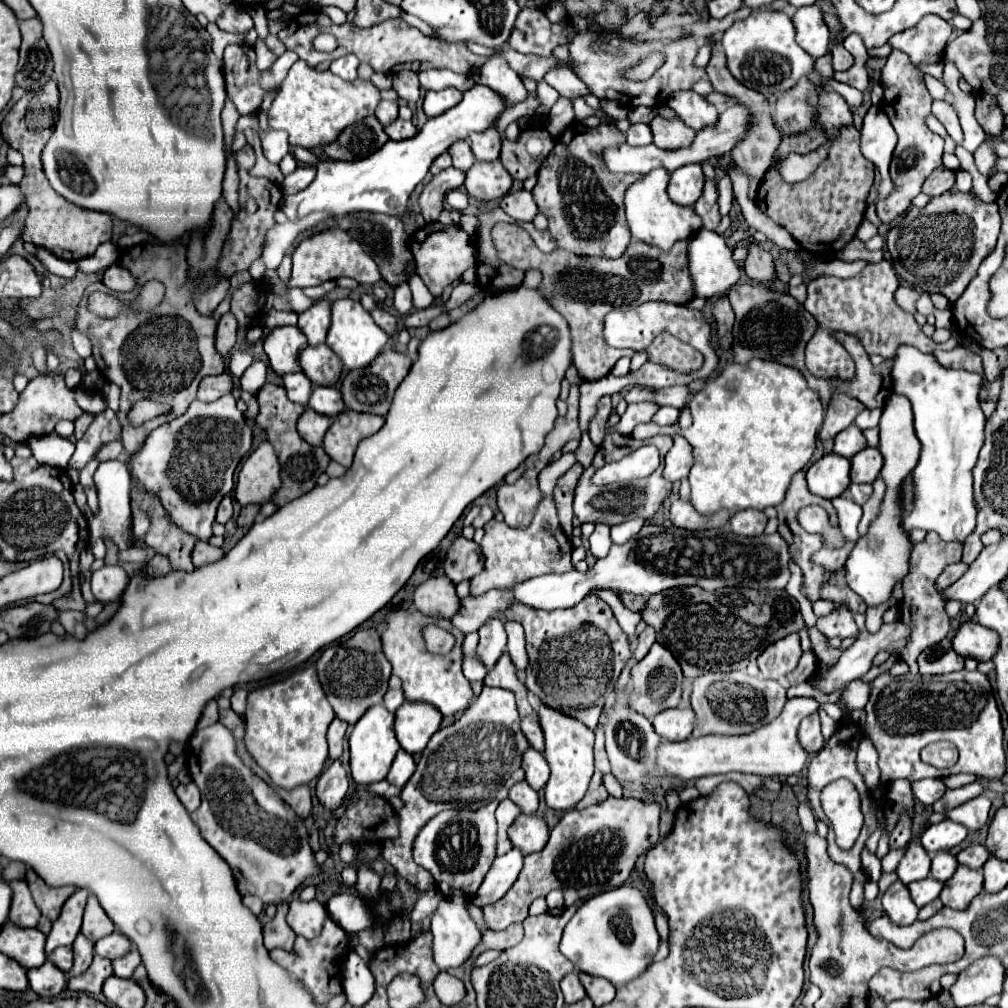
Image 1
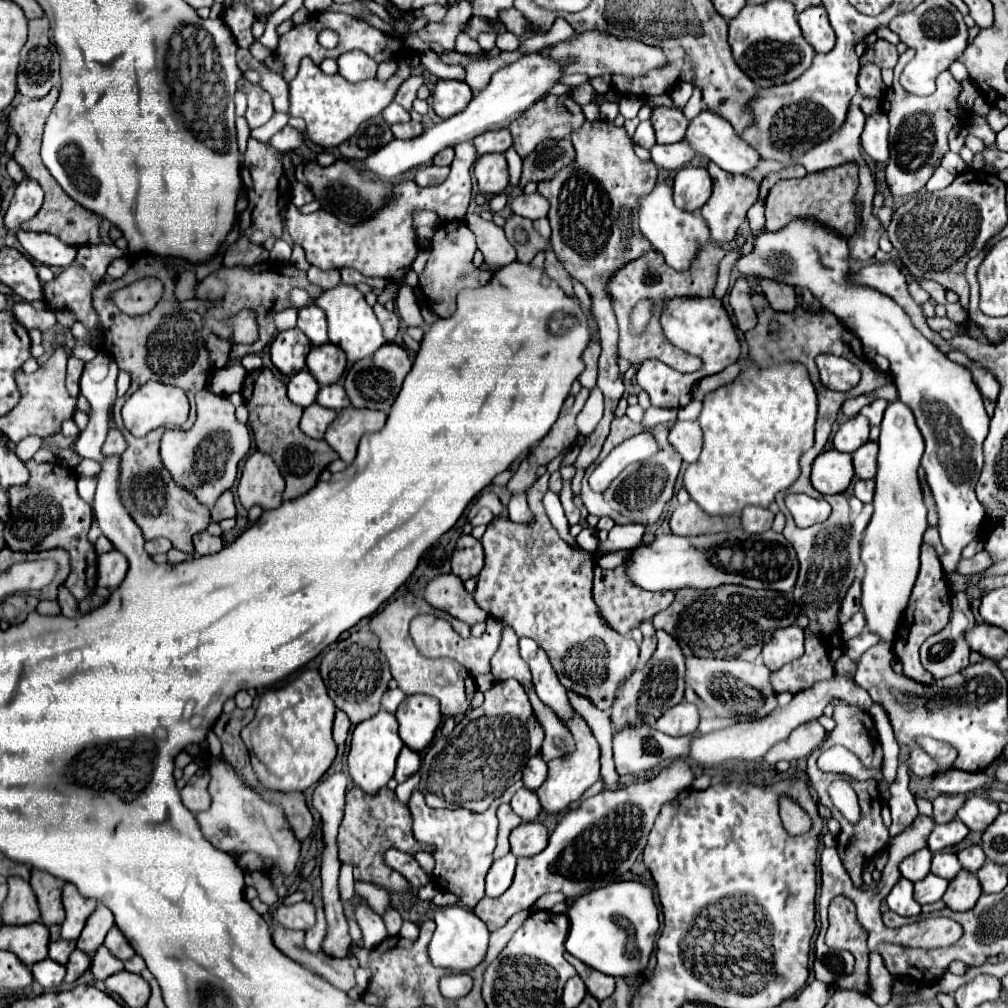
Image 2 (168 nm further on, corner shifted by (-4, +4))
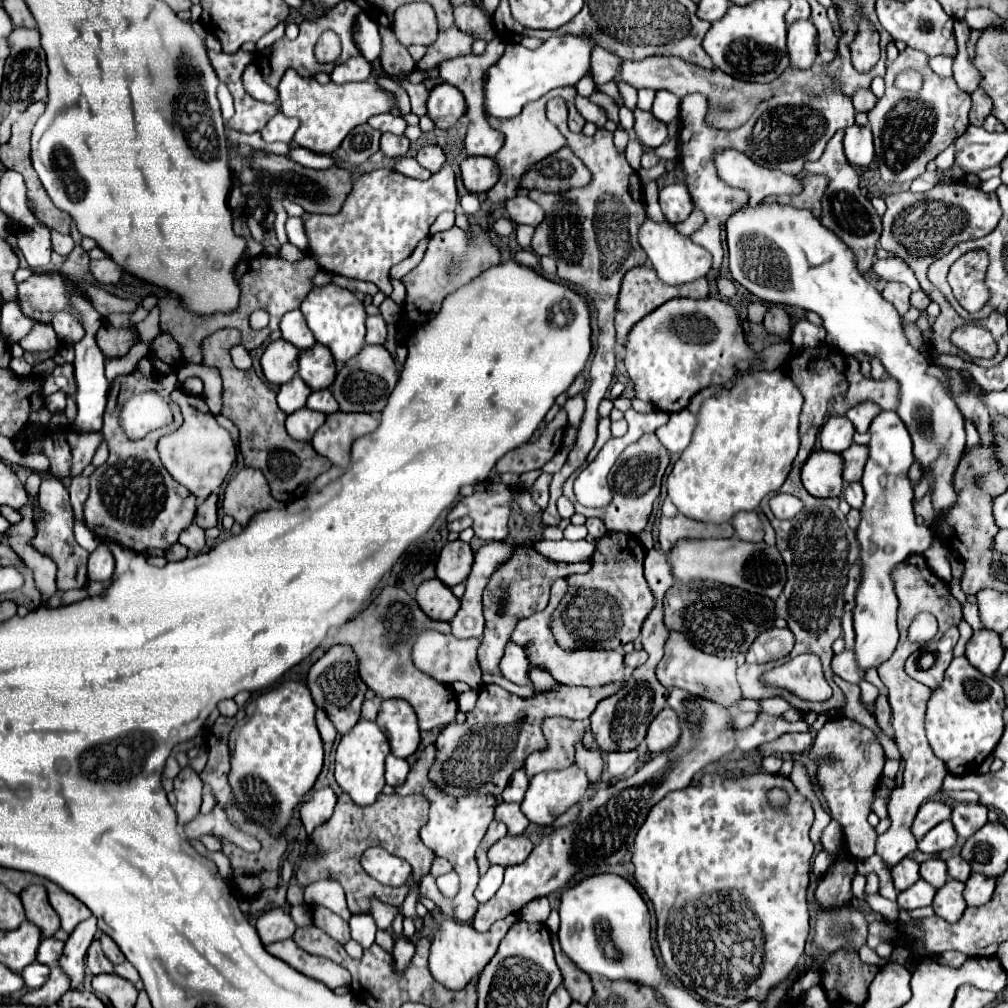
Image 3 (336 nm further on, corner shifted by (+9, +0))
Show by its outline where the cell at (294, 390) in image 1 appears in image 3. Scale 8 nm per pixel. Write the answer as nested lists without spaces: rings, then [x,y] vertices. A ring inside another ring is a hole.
[[[294,377],[292,381],[288,381],[280,387],[278,405],[282,411],[286,411],[290,415],[306,405],[306,399],[310,393],[312,393],[312,389],[300,377]]]

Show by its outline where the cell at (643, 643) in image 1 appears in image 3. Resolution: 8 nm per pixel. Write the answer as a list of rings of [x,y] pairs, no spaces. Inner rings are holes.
[[[640,649],[640,651],[632,651],[632,653],[626,655],[626,667],[628,667],[628,671],[636,669],[636,667],[642,665],[644,661],[646,661],[646,651],[644,651],[644,649]]]

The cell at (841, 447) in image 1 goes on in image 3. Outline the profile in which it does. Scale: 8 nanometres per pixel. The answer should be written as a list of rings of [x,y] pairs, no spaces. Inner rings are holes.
[[[830,417],[820,429],[820,443],[824,451],[842,453],[848,445],[852,445],[854,425],[846,417]]]

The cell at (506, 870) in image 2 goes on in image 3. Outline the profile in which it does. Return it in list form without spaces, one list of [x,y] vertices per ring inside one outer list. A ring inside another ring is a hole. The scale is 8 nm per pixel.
[[[490,865],[490,869],[486,871],[486,875],[480,877],[480,883],[478,883],[476,893],[474,893],[474,897],[476,897],[478,903],[486,903],[490,897],[494,897],[494,893],[502,885],[502,873],[504,873],[502,865]]]

